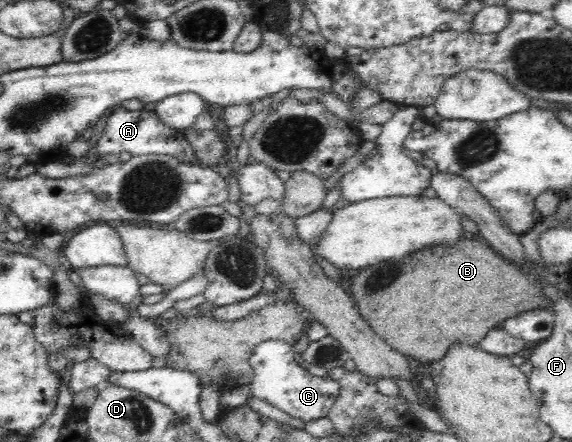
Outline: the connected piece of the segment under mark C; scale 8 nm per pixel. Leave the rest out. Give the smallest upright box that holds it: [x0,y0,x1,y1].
[249,340,338,423]

